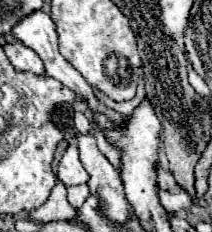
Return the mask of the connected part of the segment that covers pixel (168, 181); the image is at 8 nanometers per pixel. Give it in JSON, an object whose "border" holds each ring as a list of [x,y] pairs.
{"border":[[[162,164],[158,166],[158,184],[160,184],[160,188],[162,188],[162,190],[176,186],[176,180],[174,180],[172,172],[170,172],[166,166],[162,166]]]}

